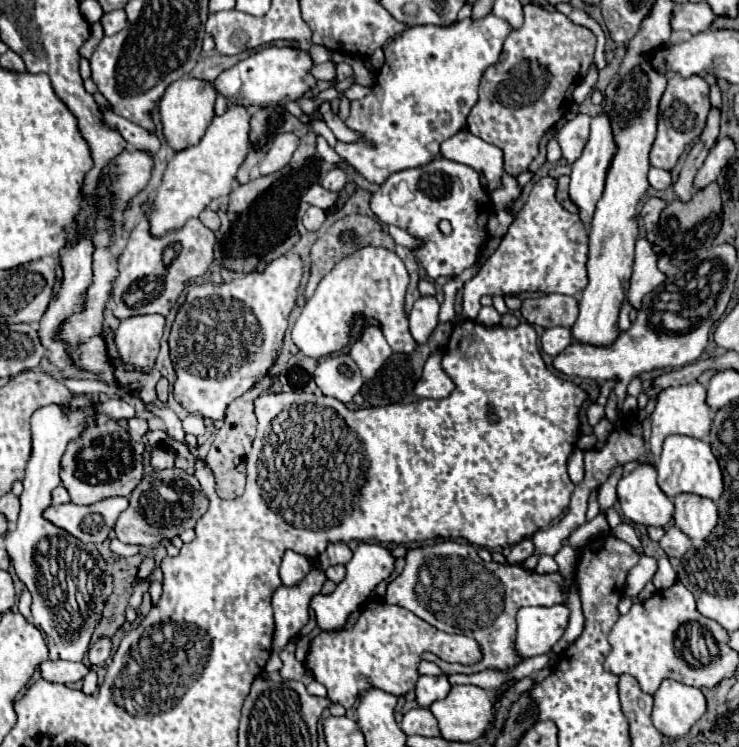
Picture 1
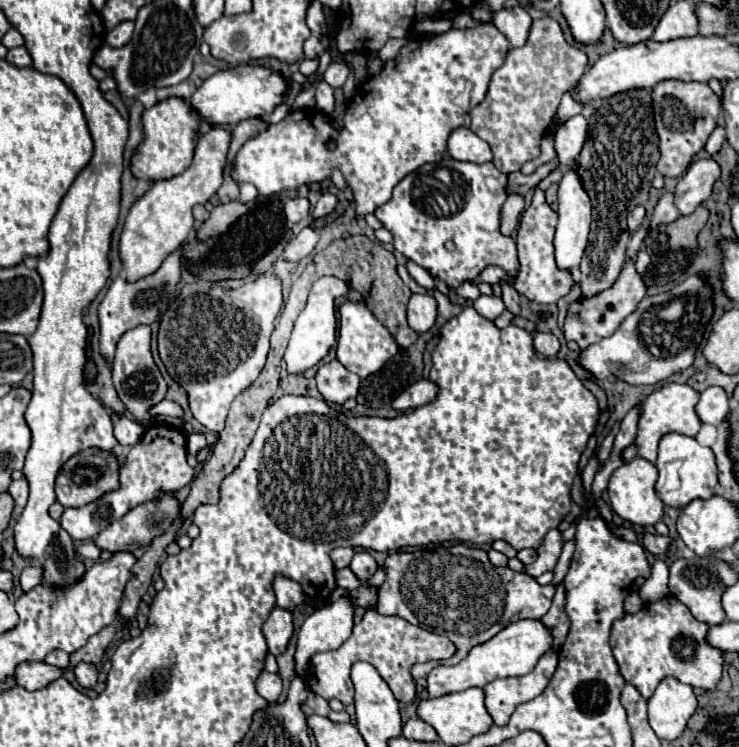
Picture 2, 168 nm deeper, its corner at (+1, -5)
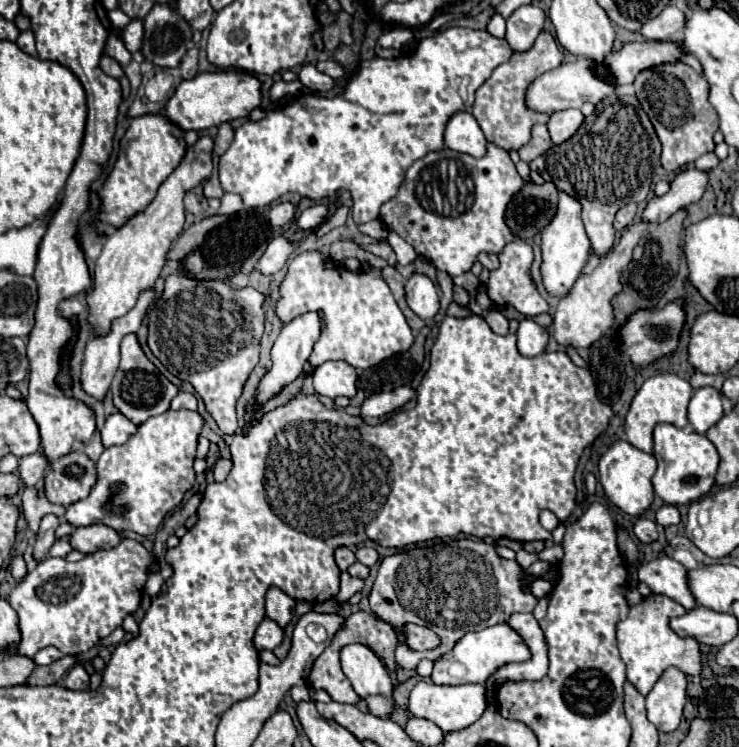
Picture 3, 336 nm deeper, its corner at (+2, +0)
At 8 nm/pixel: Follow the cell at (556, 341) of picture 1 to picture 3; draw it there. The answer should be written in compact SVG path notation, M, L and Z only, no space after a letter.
M521 320L517 330L517 348L523 356L537 356L545 350L549 342L549 334L543 326L535 324L533 320Z

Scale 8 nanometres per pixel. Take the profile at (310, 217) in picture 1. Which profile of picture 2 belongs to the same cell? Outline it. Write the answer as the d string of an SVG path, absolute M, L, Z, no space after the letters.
M306 227L286 245L282 259L284 261L300 261L306 255L310 255L310 251L314 249L316 243L318 243L318 231L312 227Z

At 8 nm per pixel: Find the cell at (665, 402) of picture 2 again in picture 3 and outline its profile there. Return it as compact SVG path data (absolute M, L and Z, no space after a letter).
M657 374L657 376L651 376L643 382L643 386L639 388L639 392L635 394L633 402L631 402L631 408L627 412L627 418L625 418L625 432L627 432L627 440L647 452L647 454L653 454L653 428L661 422L669 422L677 428L685 428L689 424L687 420L687 404L691 400L691 394L693 394L693 388L687 380L679 378L677 374Z

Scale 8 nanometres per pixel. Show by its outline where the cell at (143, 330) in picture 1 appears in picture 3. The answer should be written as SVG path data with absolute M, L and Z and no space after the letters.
M127 334L121 342L121 364L119 364L119 368L117 368L117 374L111 382L111 392L113 392L113 404L119 408L119 412L123 416L127 416L133 424L139 426L145 420L149 420L151 416L157 416L157 414L163 414L169 410L169 402L173 400L173 396L179 390L163 374L159 374L155 370L153 362L147 360L135 334Z

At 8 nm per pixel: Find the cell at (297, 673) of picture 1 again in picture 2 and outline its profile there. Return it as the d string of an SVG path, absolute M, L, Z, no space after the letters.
M290 641L288 649L286 649L282 655L276 657L282 679L292 679L292 677L296 675L296 673L294 673L294 651L296 651L296 641Z

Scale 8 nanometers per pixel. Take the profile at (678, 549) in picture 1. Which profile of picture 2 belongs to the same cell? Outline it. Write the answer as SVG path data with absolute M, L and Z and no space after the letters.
M646 533L646 535L644 535L644 539L642 539L644 549L646 549L646 551L650 551L652 555L664 555L672 543L674 543L674 541L672 541L670 537L652 535L652 533Z

